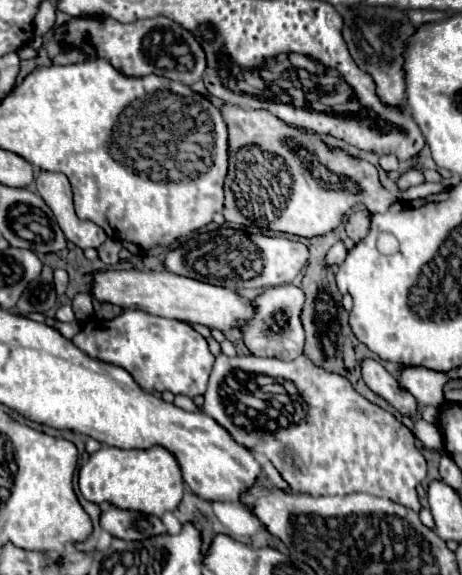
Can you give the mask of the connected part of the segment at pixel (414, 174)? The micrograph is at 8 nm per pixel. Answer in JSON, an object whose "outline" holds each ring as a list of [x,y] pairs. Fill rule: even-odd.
{"outline":[[[408,170],[408,172],[404,172],[404,174],[398,178],[396,186],[398,186],[398,188],[410,188],[410,186],[418,186],[418,184],[422,184],[422,182],[424,182],[422,172],[418,172],[418,170]]]}

